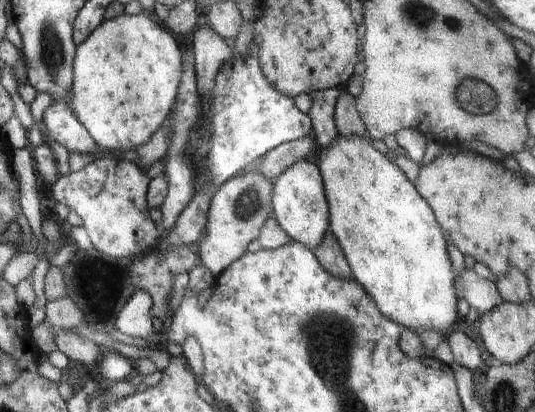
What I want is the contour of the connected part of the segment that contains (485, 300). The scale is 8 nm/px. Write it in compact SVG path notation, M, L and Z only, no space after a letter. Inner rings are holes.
M465 270L459 282L463 284L463 298L478 310L480 315L493 311L505 302L494 280L479 278L473 270Z

